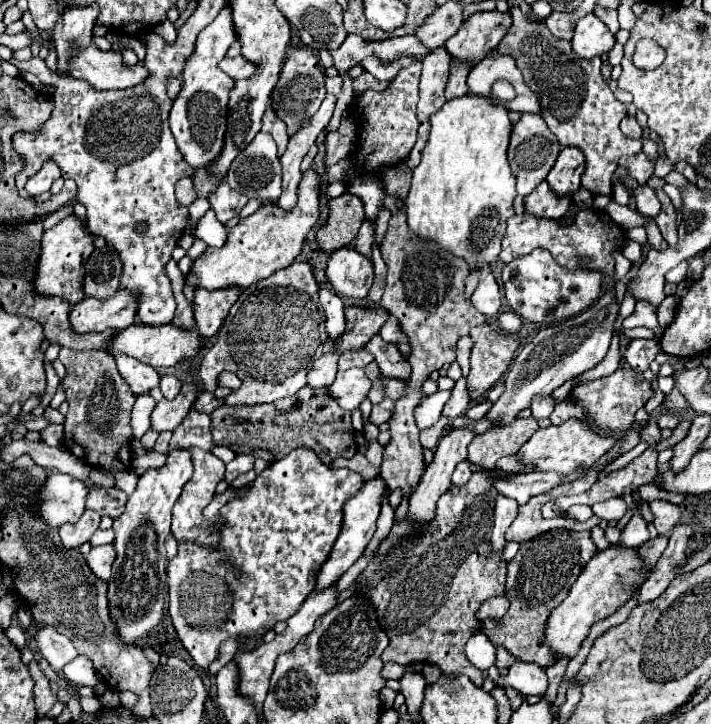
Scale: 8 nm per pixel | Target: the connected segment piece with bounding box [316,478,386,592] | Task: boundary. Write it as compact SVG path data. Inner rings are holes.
M374 478L370 482L366 482L358 494L354 494L346 506L344 506L344 522L342 522L342 530L338 534L338 540L334 542L334 548L328 556L328 560L320 566L318 574L316 574L316 590L326 590L330 586L334 586L338 582L338 578L364 554L368 542L372 540L374 532L376 532L376 518L380 514L380 500L382 500L382 494L386 490L386 484L382 478Z

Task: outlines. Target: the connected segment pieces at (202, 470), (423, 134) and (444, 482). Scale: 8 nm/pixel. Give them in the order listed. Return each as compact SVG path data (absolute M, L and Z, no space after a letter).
M190 448L192 452L192 462L194 462L194 476L190 478L190 482L186 484L186 488L182 490L178 504L174 504L172 510L172 534L176 536L176 540L190 540L202 546L216 546L220 540L218 528L220 528L220 520L210 528L208 522L200 516L202 510L212 502L214 498L214 490L216 484L224 478L224 462L220 458L216 458L212 452L204 452L200 448Z
M438 46L422 60L422 76L420 76L420 102L418 102L418 140L406 160L410 168L416 168L420 162L420 154L428 142L430 132L430 116L438 112L446 98L444 88L448 80L448 68L450 68L450 56L444 50L444 46Z
M454 430L438 442L434 450L434 460L426 466L426 472L416 492L410 496L408 514L412 518L416 518L418 522L434 518L436 500L446 492L446 488L452 486L450 476L456 464L466 458L466 448L472 438L474 432L470 430Z

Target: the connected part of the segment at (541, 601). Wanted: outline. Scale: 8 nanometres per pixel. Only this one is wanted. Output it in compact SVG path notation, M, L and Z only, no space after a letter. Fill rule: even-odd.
M550 530L546 534L536 536L534 540L526 540L526 544L520 544L518 554L508 562L508 572L506 572L506 598L510 600L510 608L508 608L506 616L500 618L500 628L498 630L494 626L488 626L488 628L492 628L490 634L488 634L492 644L506 646L506 650L512 652L516 658L520 658L522 662L534 662L542 668L548 668L554 660L552 660L552 654L550 654L548 646L542 640L546 618L566 598L570 586L578 578L578 572L590 562L590 558L594 554L596 554L596 544L592 542L590 532Z

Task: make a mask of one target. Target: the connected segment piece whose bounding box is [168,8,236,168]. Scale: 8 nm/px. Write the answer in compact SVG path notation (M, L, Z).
M224 8L216 20L212 24L208 24L200 34L198 40L194 44L194 52L192 56L186 60L184 70L182 70L182 90L178 92L178 96L174 98L172 110L170 110L170 128L172 134L176 138L178 150L182 152L184 160L194 168L194 166L208 166L222 150L224 144L224 132L226 132L226 108L228 108L228 96L230 96L230 88L234 88L234 80L230 76L226 76L220 68L218 62L226 56L226 50L230 48L230 44L234 42L234 26L232 26L232 12L230 8Z

